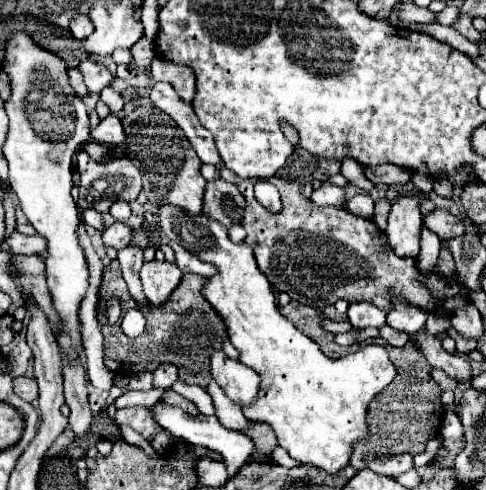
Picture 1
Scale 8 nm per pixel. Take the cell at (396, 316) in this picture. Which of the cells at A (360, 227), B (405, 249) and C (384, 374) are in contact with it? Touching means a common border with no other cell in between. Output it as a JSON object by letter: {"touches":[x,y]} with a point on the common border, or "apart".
{"A":{"touches":[407,302]},"B":"apart","C":"apart"}

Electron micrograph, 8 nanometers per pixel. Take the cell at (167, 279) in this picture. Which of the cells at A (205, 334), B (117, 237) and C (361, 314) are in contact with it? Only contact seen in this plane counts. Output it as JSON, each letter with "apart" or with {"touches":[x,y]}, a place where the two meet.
{"A":{"touches":[168,298]},"B":"apart","C":"apart"}

